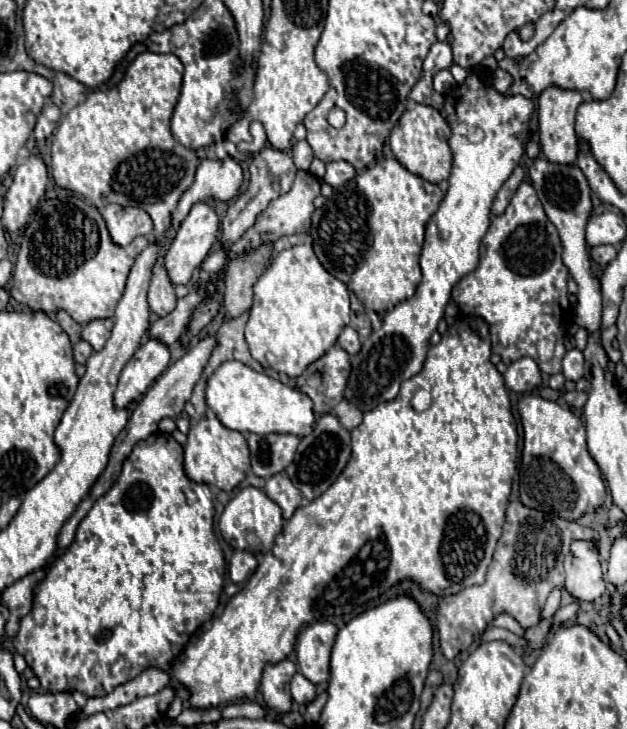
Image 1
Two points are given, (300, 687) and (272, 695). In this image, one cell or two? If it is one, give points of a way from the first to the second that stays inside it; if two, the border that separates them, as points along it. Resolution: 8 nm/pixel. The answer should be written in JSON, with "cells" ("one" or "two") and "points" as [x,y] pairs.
{"cells":"two","points":[[293,701],[290,690],[290,684],[293,675],[295,675],[295,673],[298,672]]}

